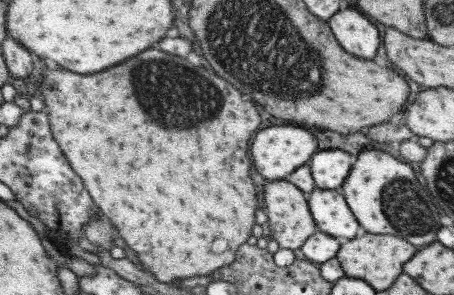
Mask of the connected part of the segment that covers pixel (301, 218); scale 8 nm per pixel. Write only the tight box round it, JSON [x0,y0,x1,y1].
[263,179,316,250]

